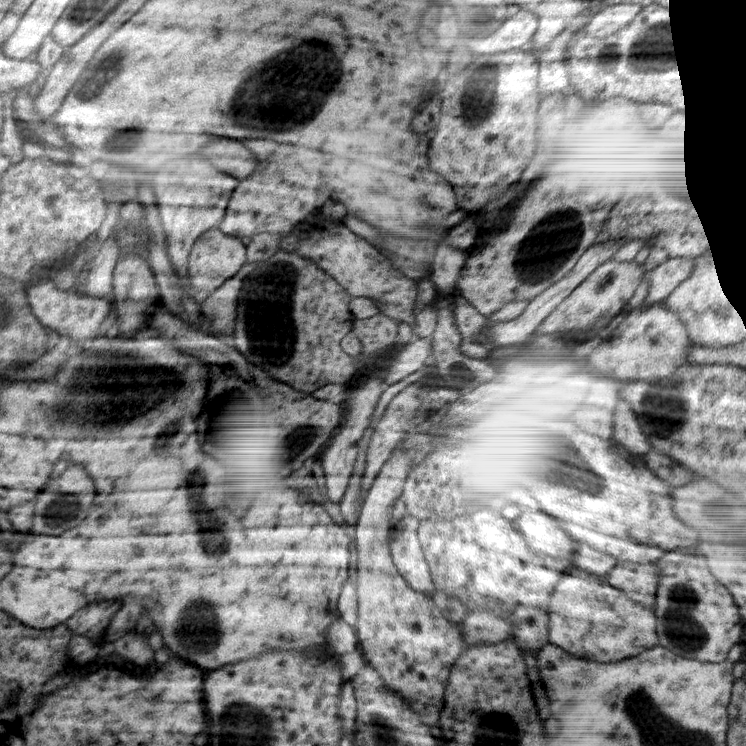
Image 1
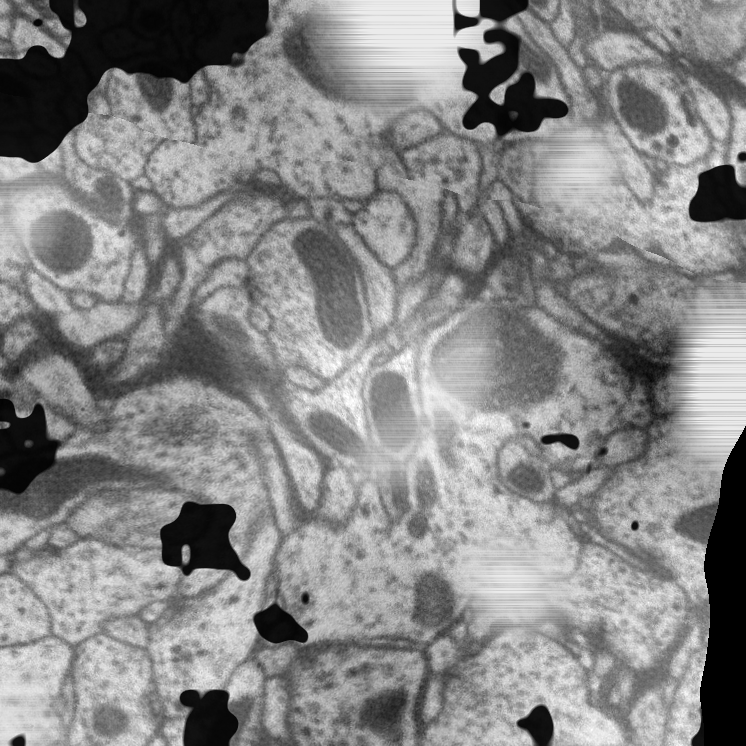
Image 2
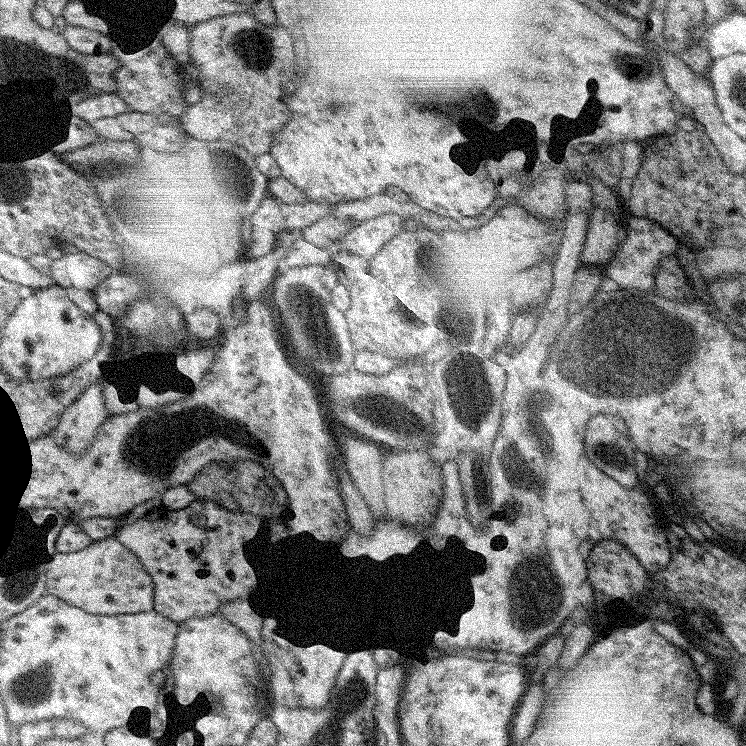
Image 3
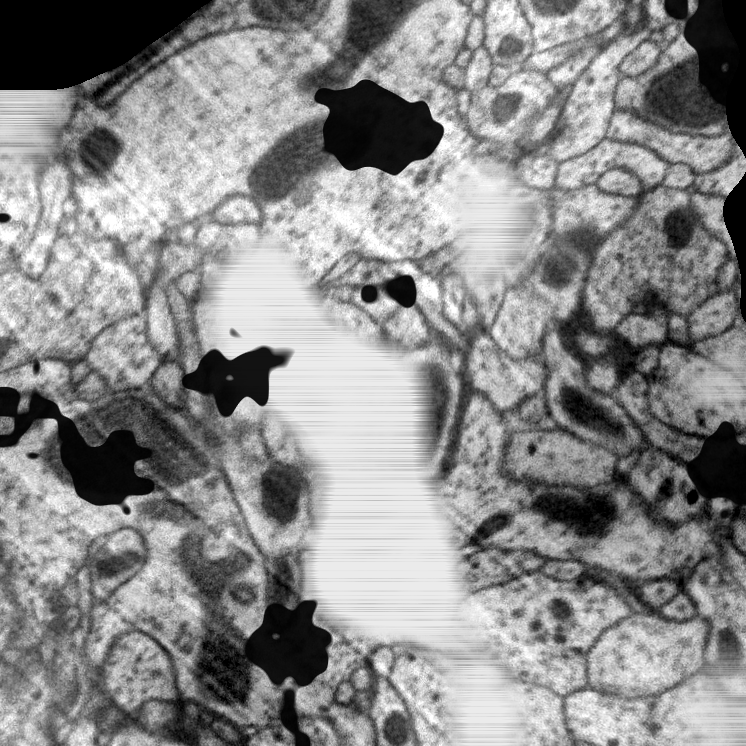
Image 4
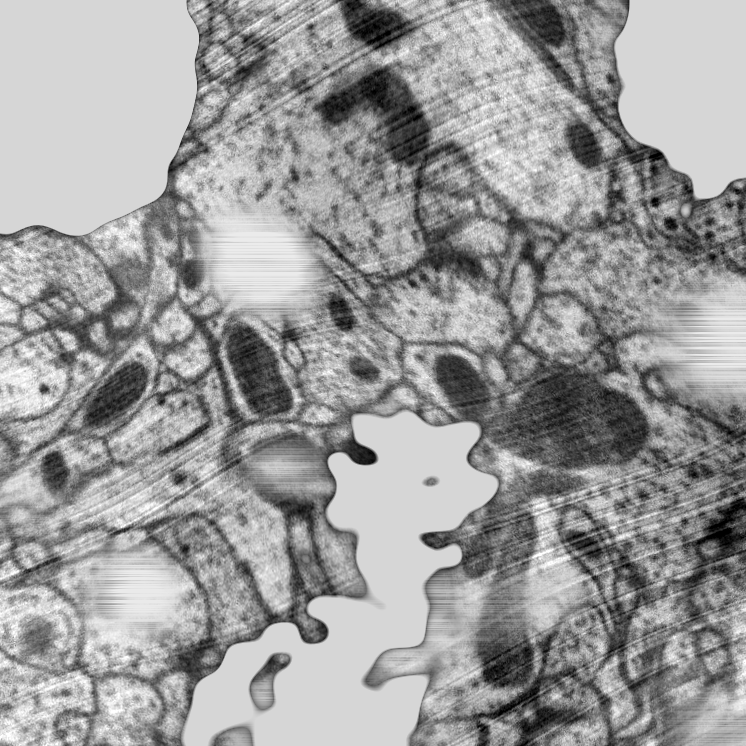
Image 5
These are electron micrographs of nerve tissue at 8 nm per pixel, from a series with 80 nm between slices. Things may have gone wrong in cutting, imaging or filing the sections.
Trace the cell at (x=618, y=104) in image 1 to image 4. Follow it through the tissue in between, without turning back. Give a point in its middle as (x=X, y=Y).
(x=618, y=182)

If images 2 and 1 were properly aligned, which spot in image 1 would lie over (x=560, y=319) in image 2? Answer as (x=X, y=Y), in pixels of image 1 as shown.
(x=39, y=359)

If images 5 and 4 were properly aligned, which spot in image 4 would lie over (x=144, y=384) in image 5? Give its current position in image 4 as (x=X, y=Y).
(x=561, y=415)

